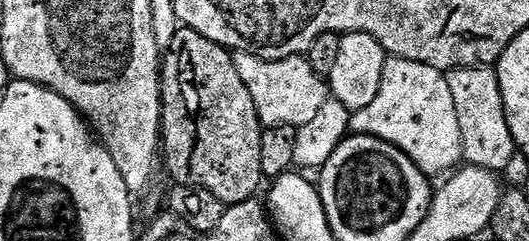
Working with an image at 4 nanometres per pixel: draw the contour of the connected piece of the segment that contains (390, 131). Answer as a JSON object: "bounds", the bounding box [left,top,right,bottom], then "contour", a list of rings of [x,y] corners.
{"bounds":[351,58,463,177],"contour":[[[388,58],[381,73],[381,89],[377,89],[377,97],[373,97],[373,101],[365,109],[352,114],[351,131],[356,135],[372,135],[381,141],[397,145],[397,149],[401,149],[429,177],[458,168],[463,159],[461,121],[457,117],[457,105],[453,105],[453,93],[449,93],[446,74],[417,61]]]}

